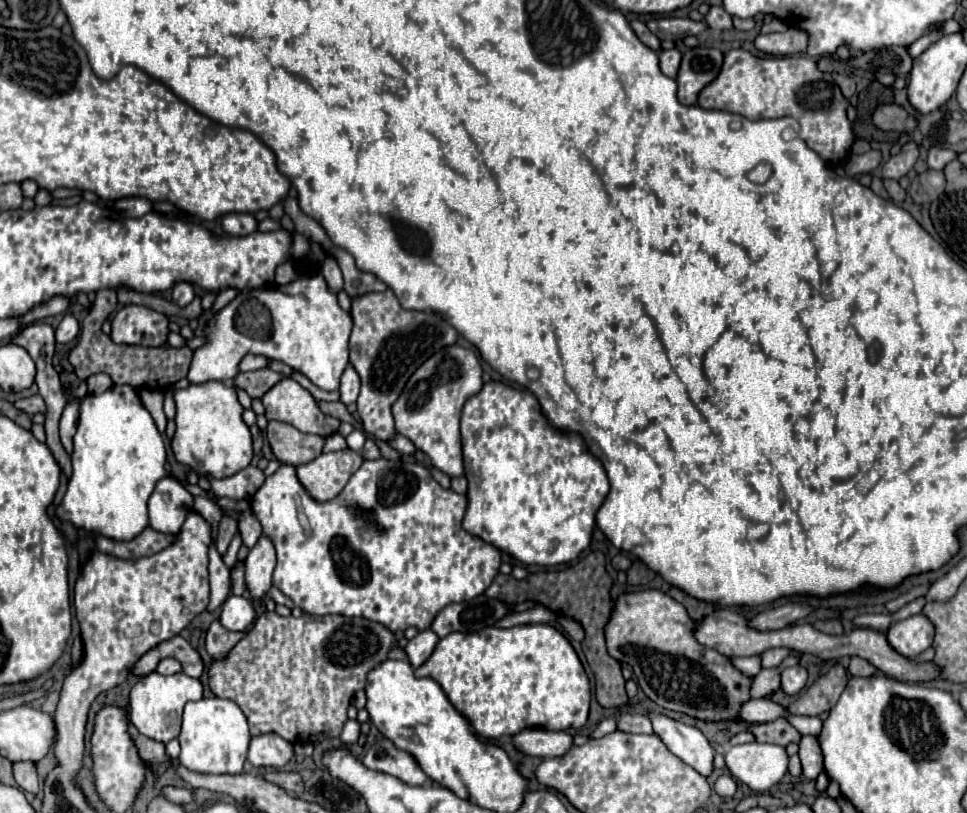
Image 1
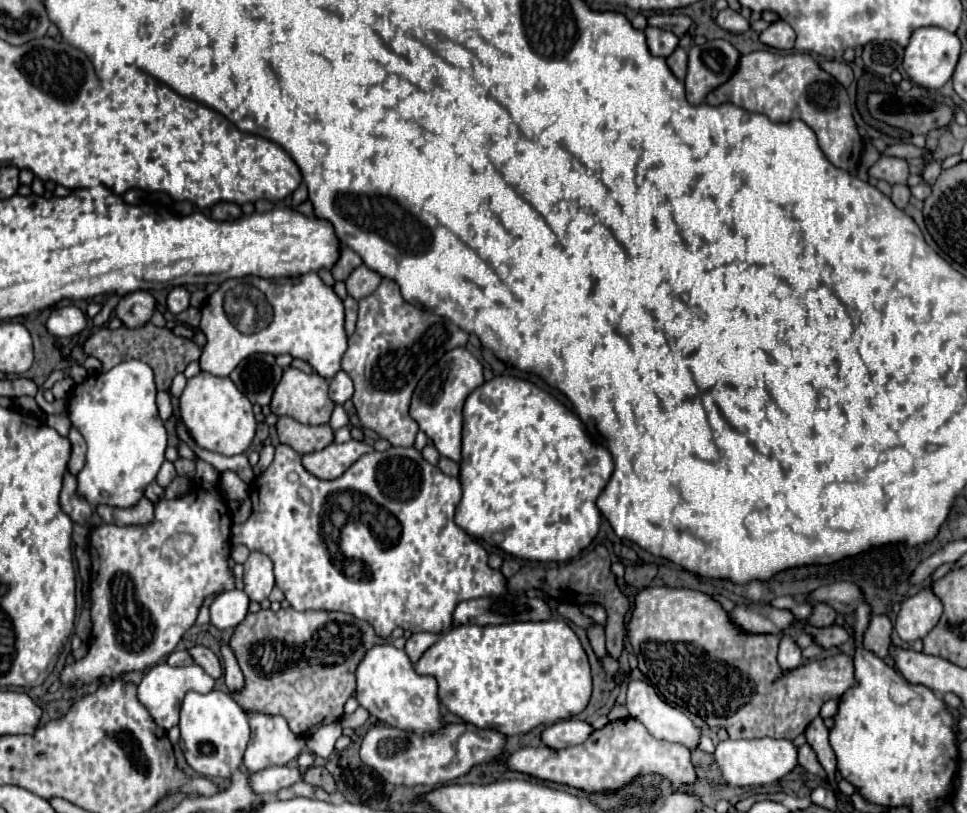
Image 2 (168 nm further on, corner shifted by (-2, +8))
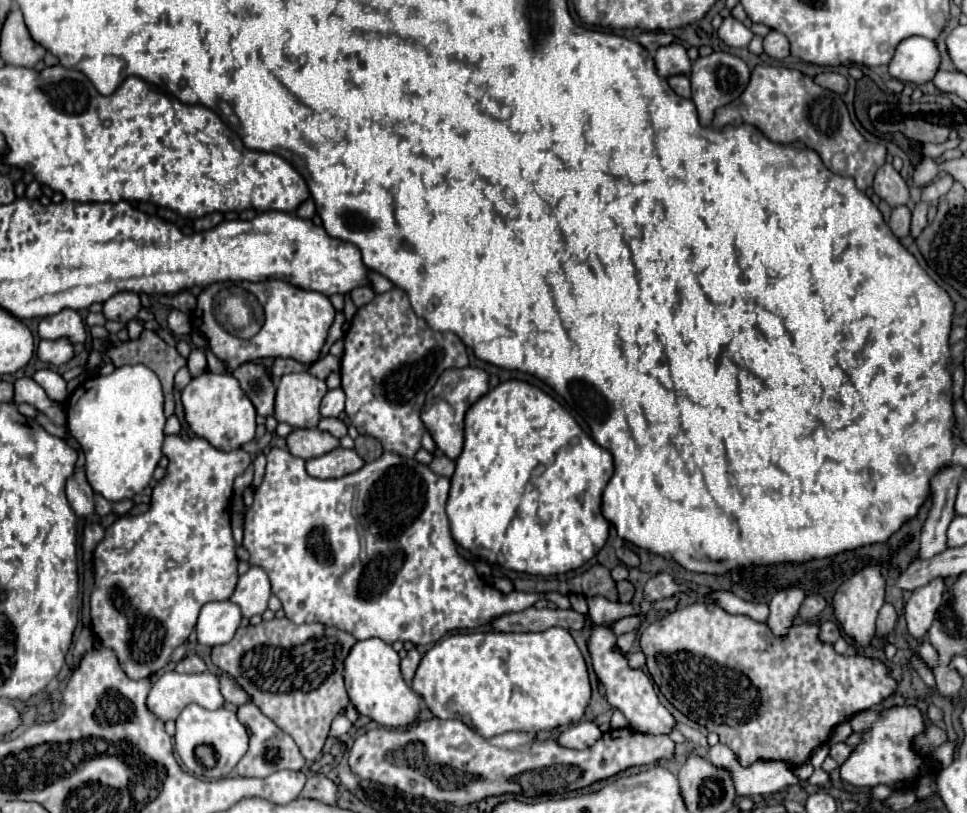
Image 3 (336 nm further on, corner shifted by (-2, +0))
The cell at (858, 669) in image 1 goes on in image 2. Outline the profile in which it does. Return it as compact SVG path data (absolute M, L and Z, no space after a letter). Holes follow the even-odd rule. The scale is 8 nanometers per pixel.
M872 616L870 626L864 634L862 646L866 650L870 650L872 654L876 654L878 658L886 658L888 656L888 648L890 648L890 632L892 632L892 624L888 616Z

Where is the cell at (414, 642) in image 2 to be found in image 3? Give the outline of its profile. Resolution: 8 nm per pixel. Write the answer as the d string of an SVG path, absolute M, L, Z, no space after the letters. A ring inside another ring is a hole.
M410 650L410 652L408 652L408 656L402 660L400 670L402 670L402 678L404 678L404 682L406 682L406 684L410 684L410 682L412 682L414 672L416 672L416 668L418 668L418 664L420 664L420 658L422 658L422 656L420 656L416 650Z

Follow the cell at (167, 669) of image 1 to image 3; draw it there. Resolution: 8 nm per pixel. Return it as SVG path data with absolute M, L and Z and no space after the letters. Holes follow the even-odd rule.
M186 656L180 660L174 668L176 672L186 672L186 674L196 674L196 672L206 672L206 664L200 656Z

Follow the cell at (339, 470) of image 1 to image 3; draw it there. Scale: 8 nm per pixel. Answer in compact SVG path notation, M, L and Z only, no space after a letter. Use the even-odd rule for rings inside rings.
M336 448L324 456L310 458L306 462L306 470L314 478L340 478L352 474L364 466L364 460L354 450Z

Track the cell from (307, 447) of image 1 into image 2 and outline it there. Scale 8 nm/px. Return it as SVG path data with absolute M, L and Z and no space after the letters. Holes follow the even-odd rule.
M280 416L276 422L278 440L298 454L310 454L326 448L334 440L334 432L328 424L322 426L308 426L300 424L290 416Z

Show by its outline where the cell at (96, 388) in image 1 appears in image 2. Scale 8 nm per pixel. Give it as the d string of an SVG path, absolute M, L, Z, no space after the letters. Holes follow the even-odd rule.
M66 376L66 378L62 378L62 380L58 380L58 382L54 384L52 392L54 392L56 398L66 398L72 388L74 388L74 380L72 380L70 376Z

